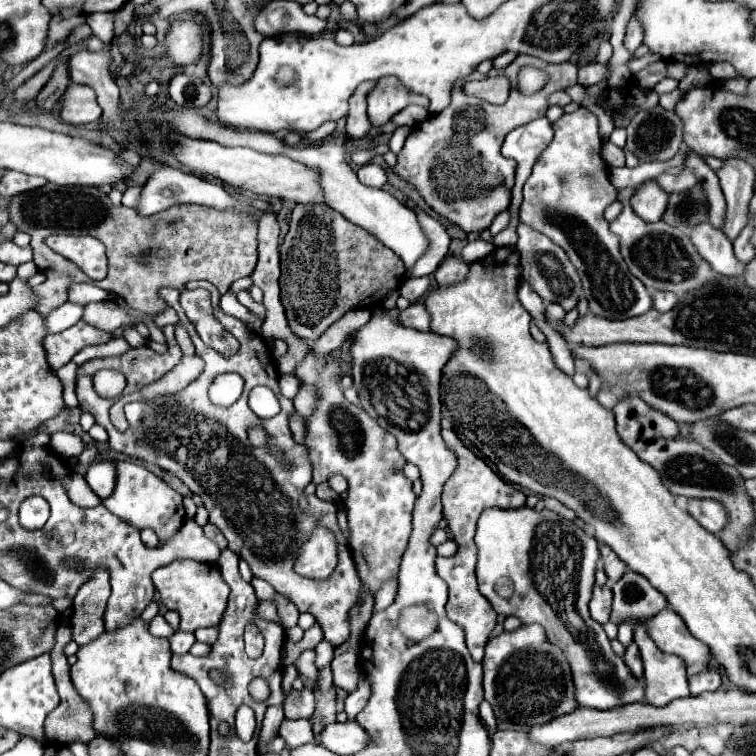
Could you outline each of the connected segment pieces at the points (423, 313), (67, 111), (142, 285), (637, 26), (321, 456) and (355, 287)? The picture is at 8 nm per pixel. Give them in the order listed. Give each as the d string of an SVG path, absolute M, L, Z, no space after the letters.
M420 302L410 304L404 312L400 312L400 322L414 330L422 330L422 332L430 330L430 314L428 314L426 306Z
M74 84L68 86L68 94L62 108L62 120L66 124L90 124L100 118L102 110L96 104L96 94L87 85Z
M46 184L38 190L16 194L8 200L8 214L10 222L16 226L18 232L30 234L32 250L34 250L34 264L40 268L40 272L46 274L46 282L40 286L32 288L32 292L38 296L36 312L46 318L54 308L62 305L67 301L68 286L72 282L92 282L82 270L66 260L54 260L50 250L46 248L44 240L50 234L88 234L98 238L106 246L106 256L108 256L108 276L100 282L96 282L98 288L110 292L112 296L118 296L126 300L130 308L140 310L146 316L154 316L164 308L164 302L158 298L158 289L170 286L182 290L186 282L190 280L208 280L212 282L220 294L224 294L234 280L250 276L254 266L256 266L256 224L248 216L240 216L228 210L214 210L206 206L196 206L196 204L178 204L172 206L164 212L158 212L154 216L140 216L136 210L126 208L126 206L114 206L108 198L98 188L88 188L88 186L58 186L58 184Z
M636 12L632 14L628 26L626 26L626 36L624 36L624 46L634 52L640 44L642 44L642 38L644 38L644 28L642 28L642 22L638 20Z
M308 352L308 356L298 364L296 374L300 378L302 384L312 384L316 386L318 394L320 394L320 402L316 412L310 416L308 420L308 434L306 434L306 448L308 448L308 456L312 462L312 482L318 485L328 480L332 474L342 474L346 476L350 488L348 488L348 496L346 496L346 512L348 512L348 546L354 558L354 564L358 568L358 576L360 580L368 586L370 596L374 596L380 586L392 578L398 576L398 568L402 562L402 554L406 550L408 544L408 536L410 536L410 512L414 508L414 492L412 492L412 482L404 476L402 468L406 464L406 458L398 452L398 444L394 440L394 434L386 432L374 418L370 418L360 406L350 404L340 386L338 386L338 362L316 362L316 358L312 356L312 352Z
M296 204L290 220L290 230L280 246L282 256L282 276L280 276L280 298L286 308L286 318L290 328L306 340L318 340L336 320L340 320L348 310L356 308L374 308L382 304L382 298L386 298L388 292L398 290L406 268L402 260L384 248L378 240L374 240L368 232L362 232L362 228L348 224L348 220L326 206L316 204Z

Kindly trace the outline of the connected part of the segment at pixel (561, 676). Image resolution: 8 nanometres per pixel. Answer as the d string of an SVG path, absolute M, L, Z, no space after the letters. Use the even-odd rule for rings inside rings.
M540 624L520 626L518 630L502 632L500 636L492 638L486 644L482 668L484 668L484 698L490 702L498 720L530 728L530 724L546 724L546 720L554 720L554 716L572 712L578 706L578 702L574 700L574 682L566 654L556 644L550 644L550 640L546 640L546 632L542 632Z

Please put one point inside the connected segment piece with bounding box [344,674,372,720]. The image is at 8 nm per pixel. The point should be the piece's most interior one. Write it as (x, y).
(356, 700)

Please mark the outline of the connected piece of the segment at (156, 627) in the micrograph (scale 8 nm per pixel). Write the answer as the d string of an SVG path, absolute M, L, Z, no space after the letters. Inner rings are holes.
M160 614L150 622L150 626L148 626L148 628L150 628L150 634L154 634L154 636L164 636L164 638L166 638L166 636L170 636L170 634L174 632L174 630L166 624L166 620L164 620Z

